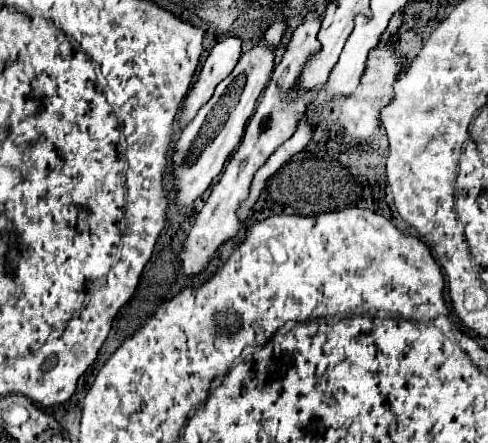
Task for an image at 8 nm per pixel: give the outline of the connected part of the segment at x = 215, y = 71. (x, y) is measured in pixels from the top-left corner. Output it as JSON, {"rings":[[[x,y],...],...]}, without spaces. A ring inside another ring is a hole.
{"rings":[[[226,37],[214,45],[214,49],[210,51],[208,59],[202,65],[202,71],[194,87],[184,99],[184,107],[178,119],[180,131],[196,117],[196,113],[208,101],[208,97],[212,97],[212,91],[216,89],[216,85],[232,73],[238,59],[240,59],[240,39]]]}

